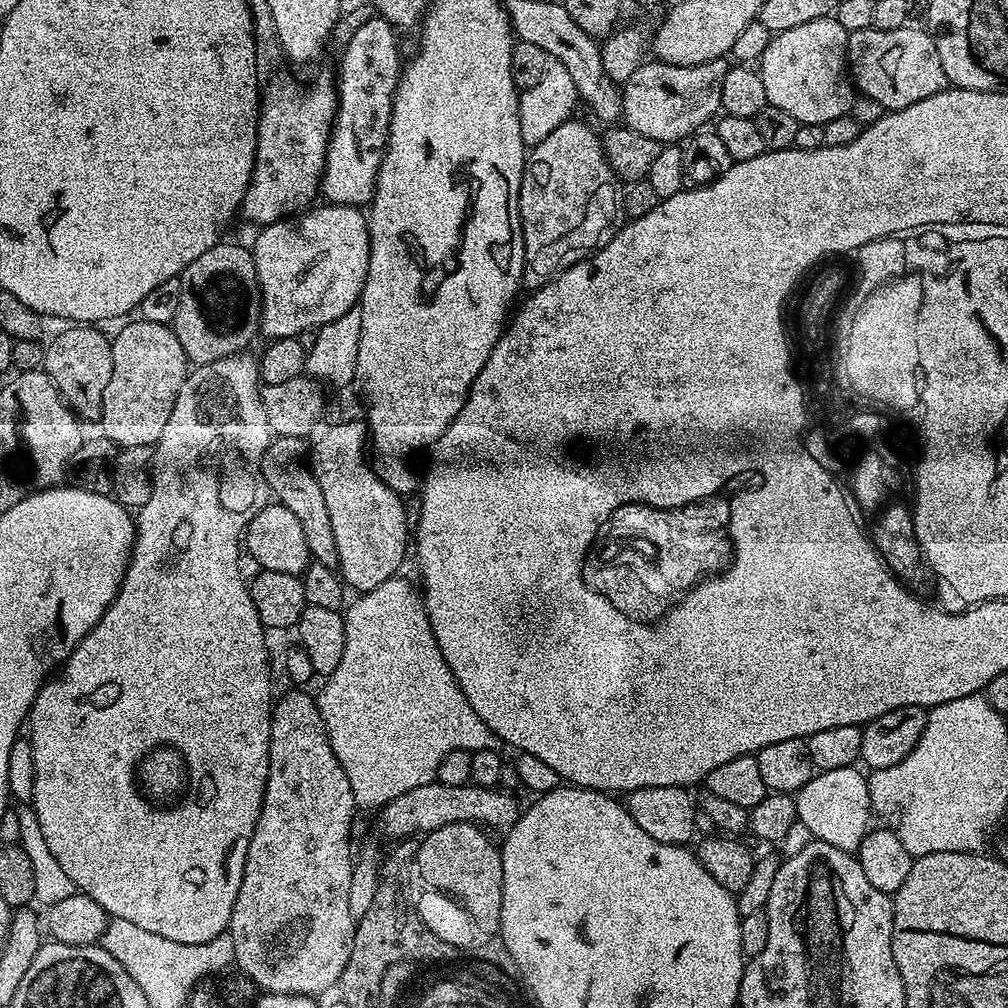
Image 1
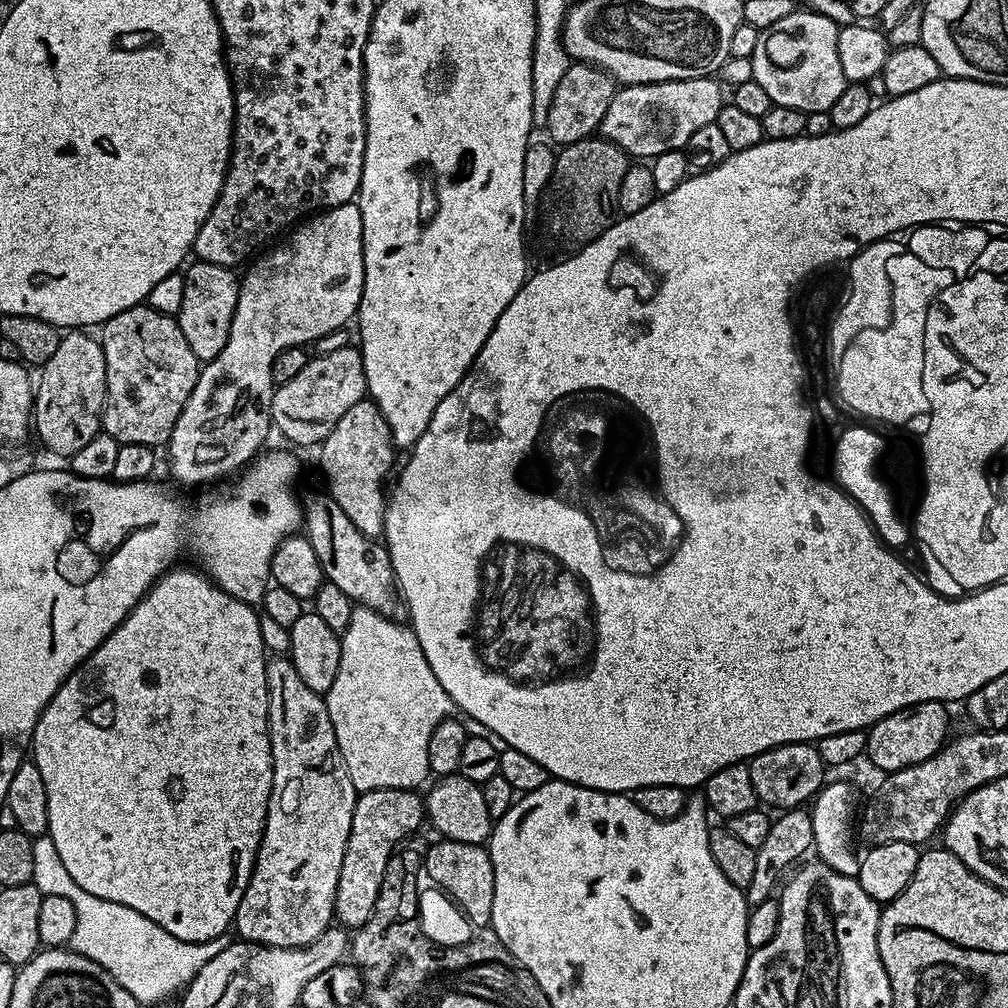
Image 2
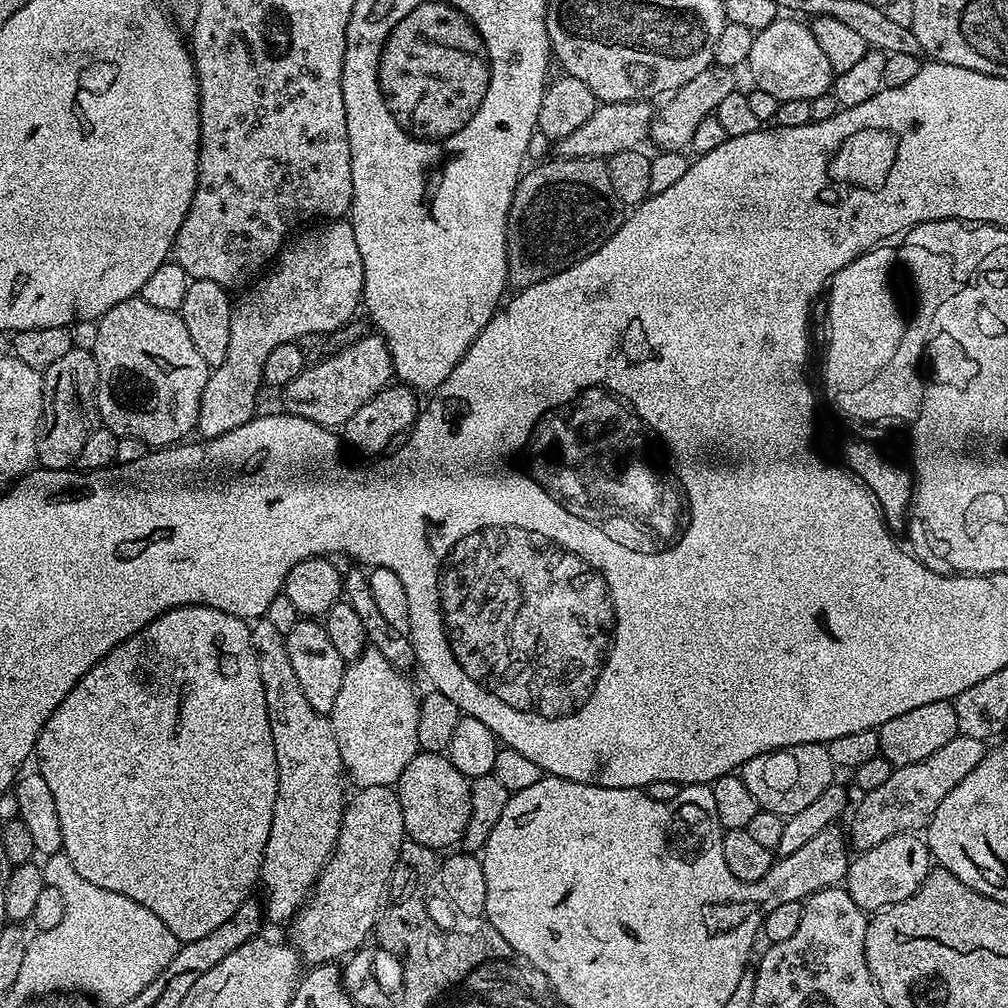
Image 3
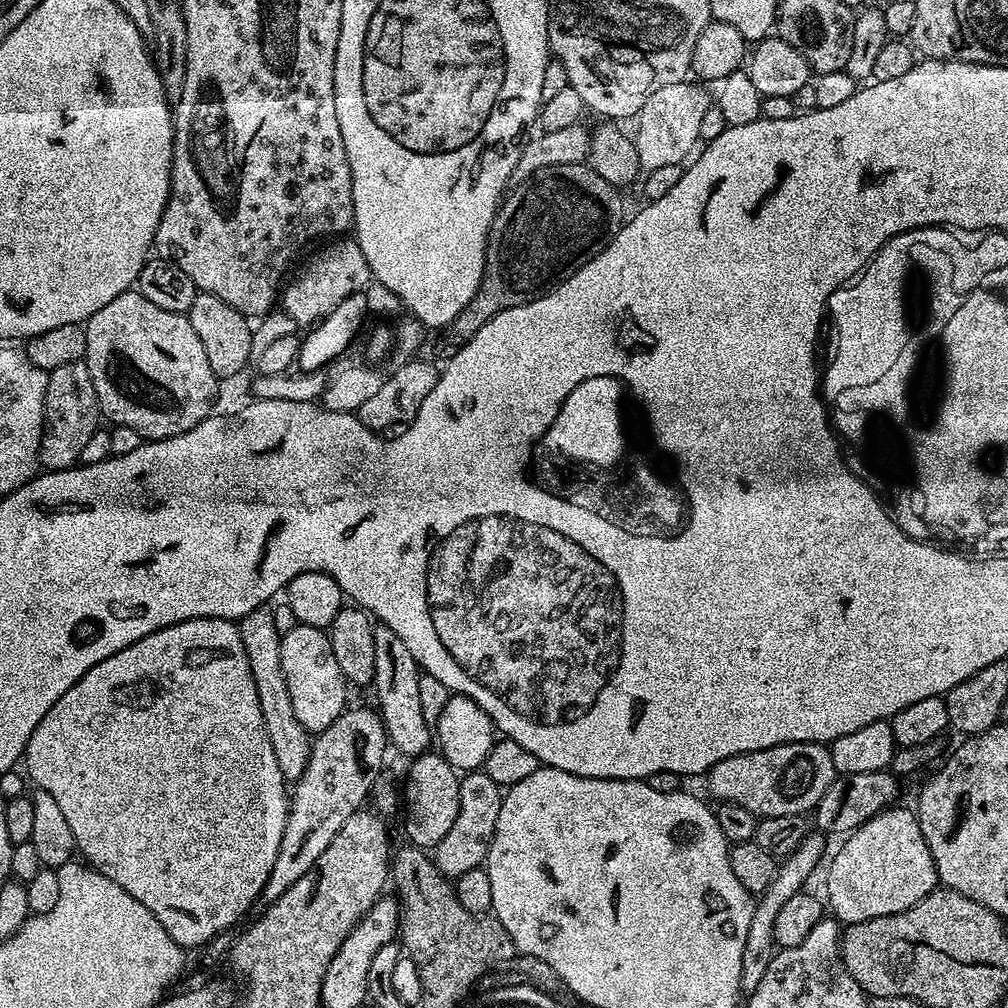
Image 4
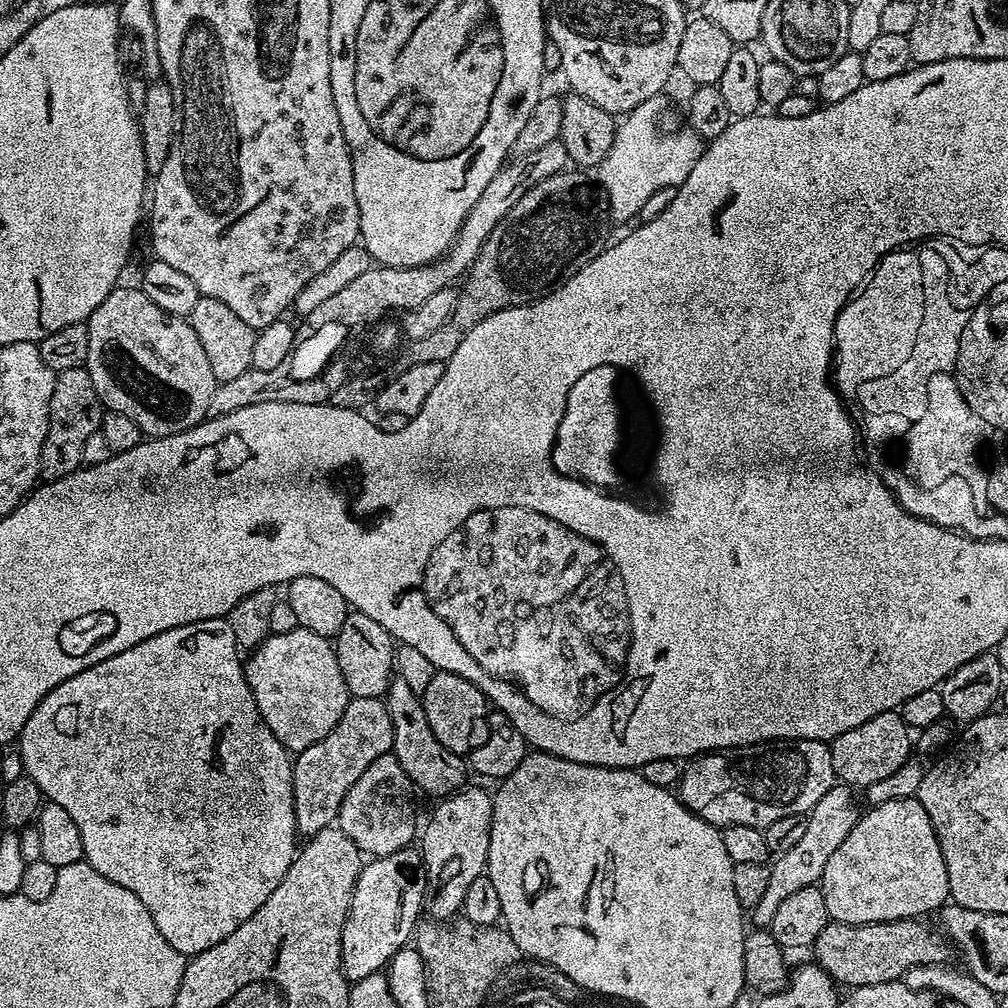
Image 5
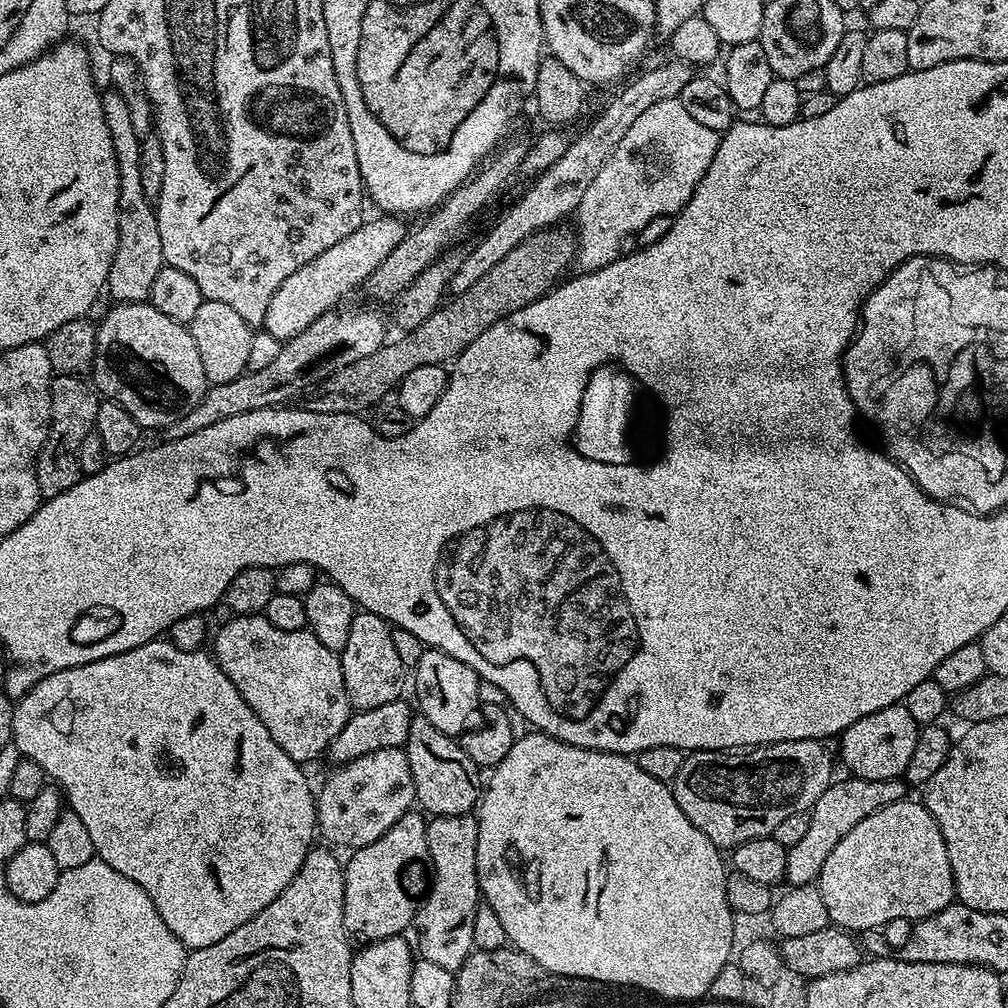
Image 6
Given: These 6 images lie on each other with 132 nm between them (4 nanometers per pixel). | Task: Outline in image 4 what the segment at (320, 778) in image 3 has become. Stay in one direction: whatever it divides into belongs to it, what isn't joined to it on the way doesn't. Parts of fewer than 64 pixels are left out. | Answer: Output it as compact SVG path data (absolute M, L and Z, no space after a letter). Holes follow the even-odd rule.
M265 606L250 610L238 621L242 646L246 650L246 658L250 662L250 674L254 674L254 686L258 690L258 706L262 706L262 718L266 722L266 734L270 734L270 746L274 746L274 758L278 758L278 770L282 770L285 781L294 782L306 770L306 762L310 758L313 737L294 718L294 706L290 703L290 690L286 690L286 674L282 674L282 646L280 638L282 633L278 626L274 626L272 608Z

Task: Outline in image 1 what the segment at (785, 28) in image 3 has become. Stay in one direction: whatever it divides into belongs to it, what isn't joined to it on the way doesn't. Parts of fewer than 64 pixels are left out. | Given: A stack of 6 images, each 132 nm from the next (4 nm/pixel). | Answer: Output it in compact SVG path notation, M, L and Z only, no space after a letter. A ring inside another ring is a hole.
M832 16L818 18L814 22L806 22L802 26L792 27L791 30L775 33L770 46L766 46L766 54L762 54L758 62L758 71L762 78L762 86L766 86L768 103L778 106L778 110L786 110L786 114L792 115L799 124L824 125L849 115L853 111L854 88L851 83L844 84L848 62L848 34L849 32Z

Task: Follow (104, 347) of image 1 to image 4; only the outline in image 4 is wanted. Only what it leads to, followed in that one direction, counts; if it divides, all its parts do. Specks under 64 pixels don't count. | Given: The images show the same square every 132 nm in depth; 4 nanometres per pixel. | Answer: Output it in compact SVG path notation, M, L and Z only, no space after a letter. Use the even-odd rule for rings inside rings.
M79 360L55 368L48 373L39 467L49 472L61 472L67 468L77 467L82 446L86 446L90 434L94 434L101 424L98 398L94 394L94 382L90 378L87 364Z

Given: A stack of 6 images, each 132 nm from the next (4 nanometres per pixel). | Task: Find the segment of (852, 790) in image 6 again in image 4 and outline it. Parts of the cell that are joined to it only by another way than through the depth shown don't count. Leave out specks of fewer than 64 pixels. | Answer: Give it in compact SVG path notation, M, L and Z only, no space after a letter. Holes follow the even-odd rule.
M810 832L799 844L797 851L789 855L778 867L773 883L761 893L757 899L754 917L750 920L749 933L746 936L746 948L742 950L742 978L740 979L740 991L750 994L762 982L766 974L766 966L770 966L777 951L774 938L774 923L778 918L778 911L782 910L783 903L792 898L794 894L803 891L810 876L815 872L826 848L825 835L820 832Z

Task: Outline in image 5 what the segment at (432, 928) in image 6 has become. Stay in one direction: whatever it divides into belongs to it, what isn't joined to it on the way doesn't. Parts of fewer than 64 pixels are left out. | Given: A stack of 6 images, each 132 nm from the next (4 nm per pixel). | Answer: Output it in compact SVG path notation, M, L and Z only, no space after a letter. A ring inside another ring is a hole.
M466 786L437 804L439 805L425 828L423 825L421 829L420 853L428 876L427 913L435 919L448 920L463 909L466 891L471 882L485 873L492 829L493 802L490 792Z

